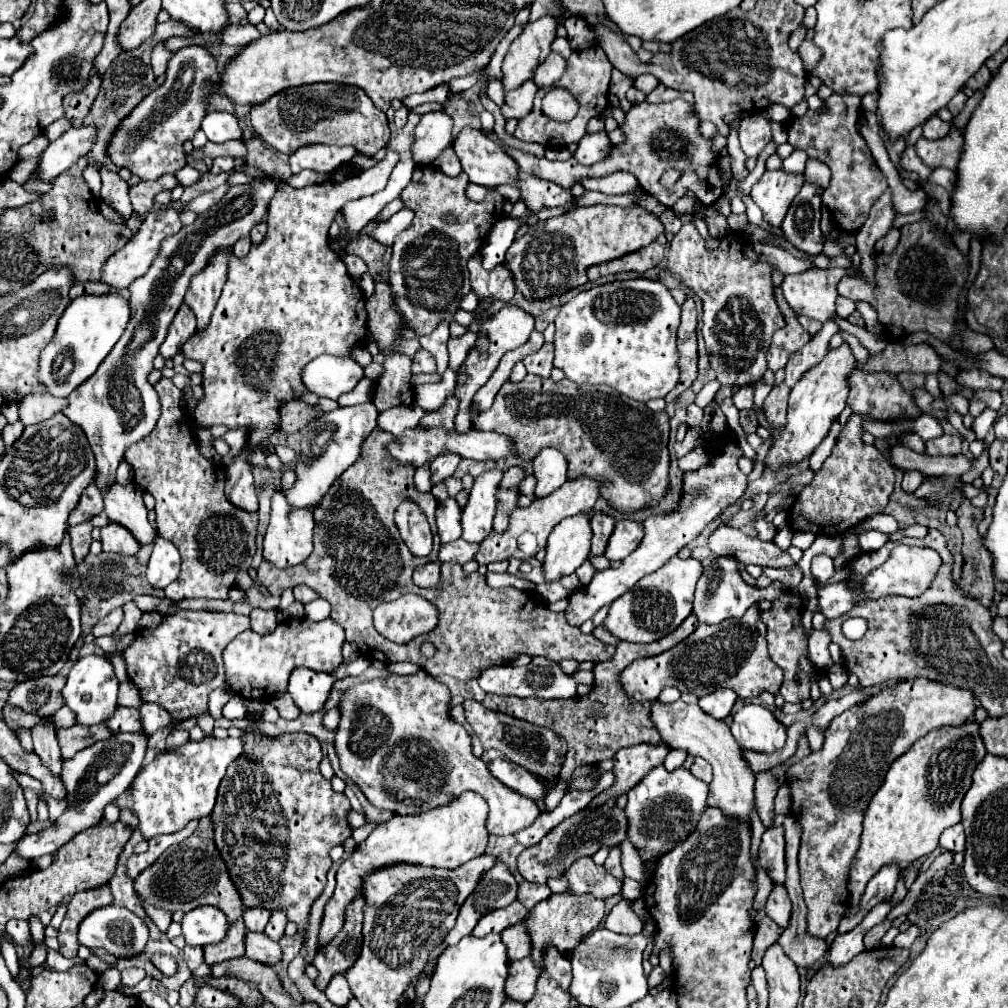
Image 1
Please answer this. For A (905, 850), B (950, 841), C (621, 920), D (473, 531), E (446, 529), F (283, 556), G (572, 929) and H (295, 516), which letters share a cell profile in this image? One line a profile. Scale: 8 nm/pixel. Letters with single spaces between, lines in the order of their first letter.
A
B
C
D
E
F H
G

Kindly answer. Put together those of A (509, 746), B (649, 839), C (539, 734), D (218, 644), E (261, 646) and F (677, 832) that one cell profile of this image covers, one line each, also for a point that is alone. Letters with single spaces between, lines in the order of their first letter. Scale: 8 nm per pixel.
A C
B F
D
E

